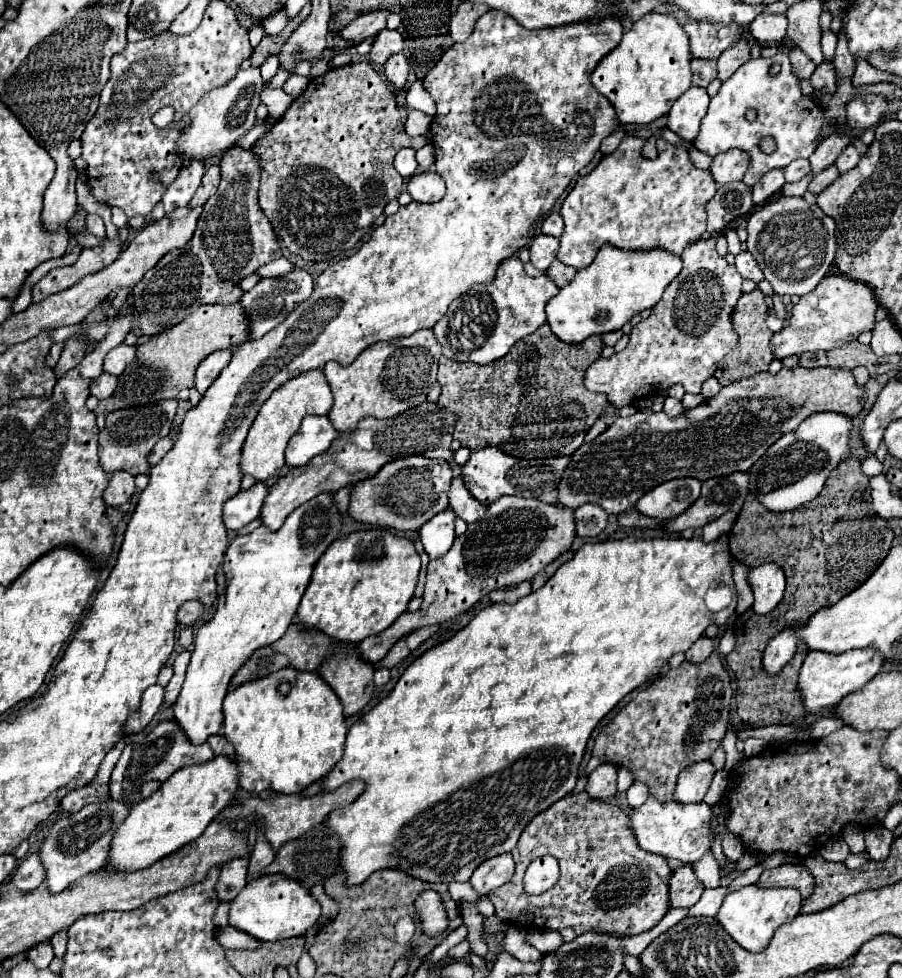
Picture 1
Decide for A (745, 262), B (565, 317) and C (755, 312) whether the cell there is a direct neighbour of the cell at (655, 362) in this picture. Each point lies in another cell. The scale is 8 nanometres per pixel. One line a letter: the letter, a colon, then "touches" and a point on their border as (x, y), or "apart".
A: touches (738, 271)
B: touches (671, 282)
C: touches (734, 332)

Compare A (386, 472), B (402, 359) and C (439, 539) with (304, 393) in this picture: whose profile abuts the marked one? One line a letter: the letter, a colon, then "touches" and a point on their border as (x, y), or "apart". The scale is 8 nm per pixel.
A: apart
B: touches (330, 390)
C: apart

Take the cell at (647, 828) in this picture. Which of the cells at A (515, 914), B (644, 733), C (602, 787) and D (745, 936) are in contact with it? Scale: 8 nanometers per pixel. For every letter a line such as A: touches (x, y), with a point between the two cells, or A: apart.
A: touches (636, 841)
B: touches (660, 800)
C: apart
D: apart

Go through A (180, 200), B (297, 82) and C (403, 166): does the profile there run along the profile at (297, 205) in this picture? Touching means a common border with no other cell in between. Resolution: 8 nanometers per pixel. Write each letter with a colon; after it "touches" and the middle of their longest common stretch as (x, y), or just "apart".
A: apart
B: touches (303, 90)
C: touches (394, 157)

